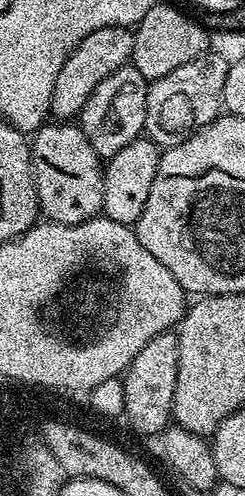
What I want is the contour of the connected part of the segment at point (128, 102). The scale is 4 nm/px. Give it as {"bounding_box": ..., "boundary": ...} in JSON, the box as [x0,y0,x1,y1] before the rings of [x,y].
{"bounding_box":[77,64,148,159],"boundary":[[[128,64],[105,76],[105,80],[93,88],[89,100],[85,100],[83,111],[77,115],[77,125],[89,144],[93,144],[93,152],[97,152],[100,159],[117,156],[125,144],[133,144],[133,140],[144,133],[148,85],[148,79],[143,78],[135,66]]]}

